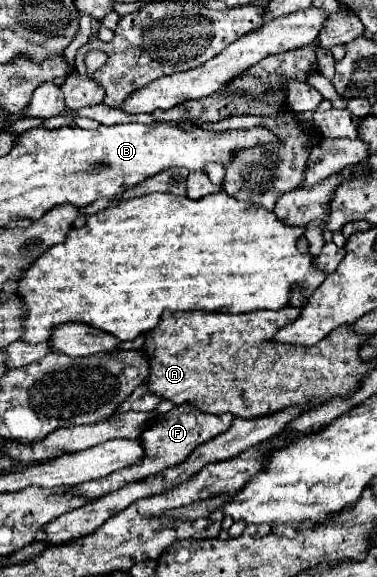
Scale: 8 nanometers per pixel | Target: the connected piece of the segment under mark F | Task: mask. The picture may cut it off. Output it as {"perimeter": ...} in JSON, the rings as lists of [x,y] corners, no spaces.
{"perimeter":[[[182,403],[182,405],[176,405],[174,409],[170,409],[168,413],[164,415],[158,415],[158,423],[154,423],[154,427],[148,427],[140,439],[142,439],[142,445],[144,445],[144,457],[138,465],[132,465],[132,467],[126,467],[126,469],[118,469],[114,471],[112,475],[106,475],[102,479],[94,479],[94,481],[86,481],[86,483],[80,483],[80,485],[74,485],[70,487],[72,493],[76,495],[84,495],[84,497],[102,497],[110,491],[116,491],[120,487],[124,487],[126,483],[130,481],[140,481],[140,479],[146,479],[150,475],[156,475],[168,467],[174,467],[178,463],[182,463],[192,451],[194,447],[198,447],[200,443],[204,441],[210,441],[212,437],[216,437],[218,433],[224,433],[226,429],[230,429],[234,417],[218,417],[218,415],[208,415],[208,413],[202,413],[198,411],[196,407],[188,405],[188,403]]]}

